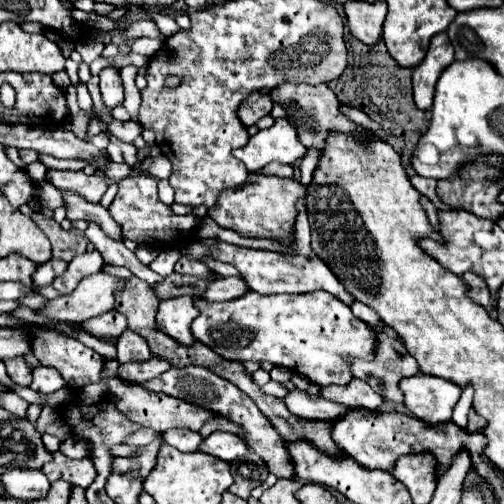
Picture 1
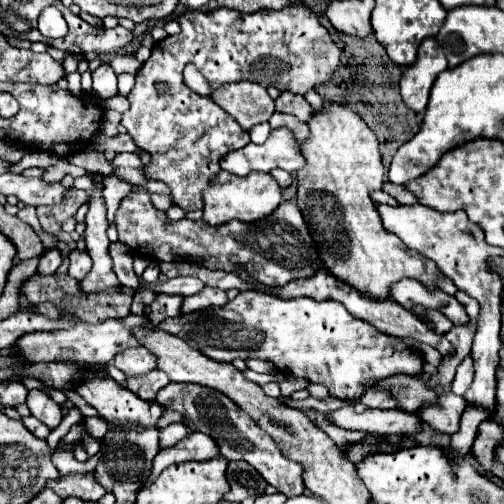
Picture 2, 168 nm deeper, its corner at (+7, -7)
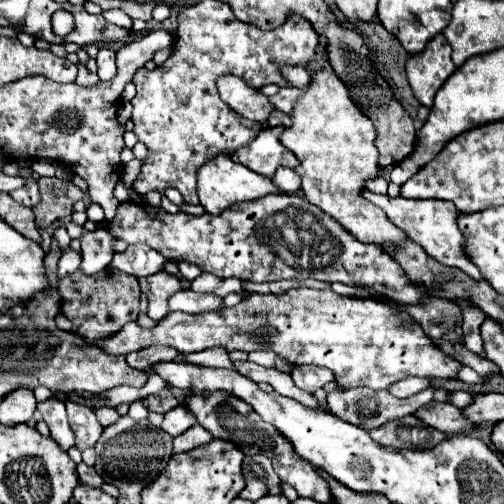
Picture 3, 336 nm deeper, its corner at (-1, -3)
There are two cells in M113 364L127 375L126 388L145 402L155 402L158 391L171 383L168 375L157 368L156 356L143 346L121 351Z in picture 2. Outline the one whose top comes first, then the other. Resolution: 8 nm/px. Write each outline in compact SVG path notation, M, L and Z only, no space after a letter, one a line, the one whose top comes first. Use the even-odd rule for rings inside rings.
M136 346L115 355L113 364L127 377L146 374L157 369L156 356L143 346Z
M157 368L146 374L127 377L126 388L145 402L155 402L158 391L166 387L168 383L171 383L168 375Z

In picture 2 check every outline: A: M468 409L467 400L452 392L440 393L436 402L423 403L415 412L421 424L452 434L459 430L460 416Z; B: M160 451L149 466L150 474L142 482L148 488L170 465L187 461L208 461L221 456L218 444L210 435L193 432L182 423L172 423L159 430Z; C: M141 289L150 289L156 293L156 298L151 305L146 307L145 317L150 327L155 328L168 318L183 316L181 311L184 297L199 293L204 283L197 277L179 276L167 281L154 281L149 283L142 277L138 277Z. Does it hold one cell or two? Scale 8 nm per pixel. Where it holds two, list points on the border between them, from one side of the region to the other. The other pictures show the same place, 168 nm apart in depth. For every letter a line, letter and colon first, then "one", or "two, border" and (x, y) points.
A: one
B: two, border (190, 430), (182, 440), (171, 447), (160, 450)
C: two, border (156, 294), (179, 294), (183, 297)

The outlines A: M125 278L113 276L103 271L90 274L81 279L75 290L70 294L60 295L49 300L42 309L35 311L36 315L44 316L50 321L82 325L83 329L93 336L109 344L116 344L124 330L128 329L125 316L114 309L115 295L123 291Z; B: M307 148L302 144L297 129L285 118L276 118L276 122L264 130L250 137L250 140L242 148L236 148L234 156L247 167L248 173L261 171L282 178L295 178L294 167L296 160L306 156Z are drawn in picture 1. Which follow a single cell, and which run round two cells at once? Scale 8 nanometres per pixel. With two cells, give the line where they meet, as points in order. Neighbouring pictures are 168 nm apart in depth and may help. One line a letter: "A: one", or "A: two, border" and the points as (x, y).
A: two, border (114, 309), (94, 315), (86, 319), (82, 324)
B: two, border (291, 165), (274, 160), (259, 170)

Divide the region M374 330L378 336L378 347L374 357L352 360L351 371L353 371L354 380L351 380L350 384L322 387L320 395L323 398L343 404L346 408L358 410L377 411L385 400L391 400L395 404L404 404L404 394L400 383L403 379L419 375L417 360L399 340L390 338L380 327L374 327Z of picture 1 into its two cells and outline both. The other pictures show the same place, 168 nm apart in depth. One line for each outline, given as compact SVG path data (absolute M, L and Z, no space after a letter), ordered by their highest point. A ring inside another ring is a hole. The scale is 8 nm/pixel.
M374 327L378 336L378 347L372 359L354 359L351 362L351 371L354 378L364 380L375 389L375 392L383 396L384 400L391 400L395 404L404 404L404 394L400 387L403 379L418 376L419 366L415 357L407 351L404 344L395 338L390 338L383 329Z
M354 378L350 384L322 387L320 395L331 402L343 404L346 408L358 410L377 411L379 406L385 402L383 396L359 378Z

